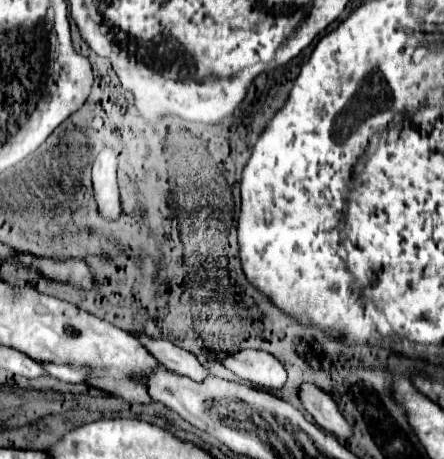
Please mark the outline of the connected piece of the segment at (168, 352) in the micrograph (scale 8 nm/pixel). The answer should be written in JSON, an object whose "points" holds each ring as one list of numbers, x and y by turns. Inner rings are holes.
{"points":[[136,337,136,339,166,369,172,369,174,373,180,373,180,375,188,375,196,381,204,381,204,377,208,377,204,367,198,363,198,359,190,351,186,351,166,339,154,339,154,337]]}

